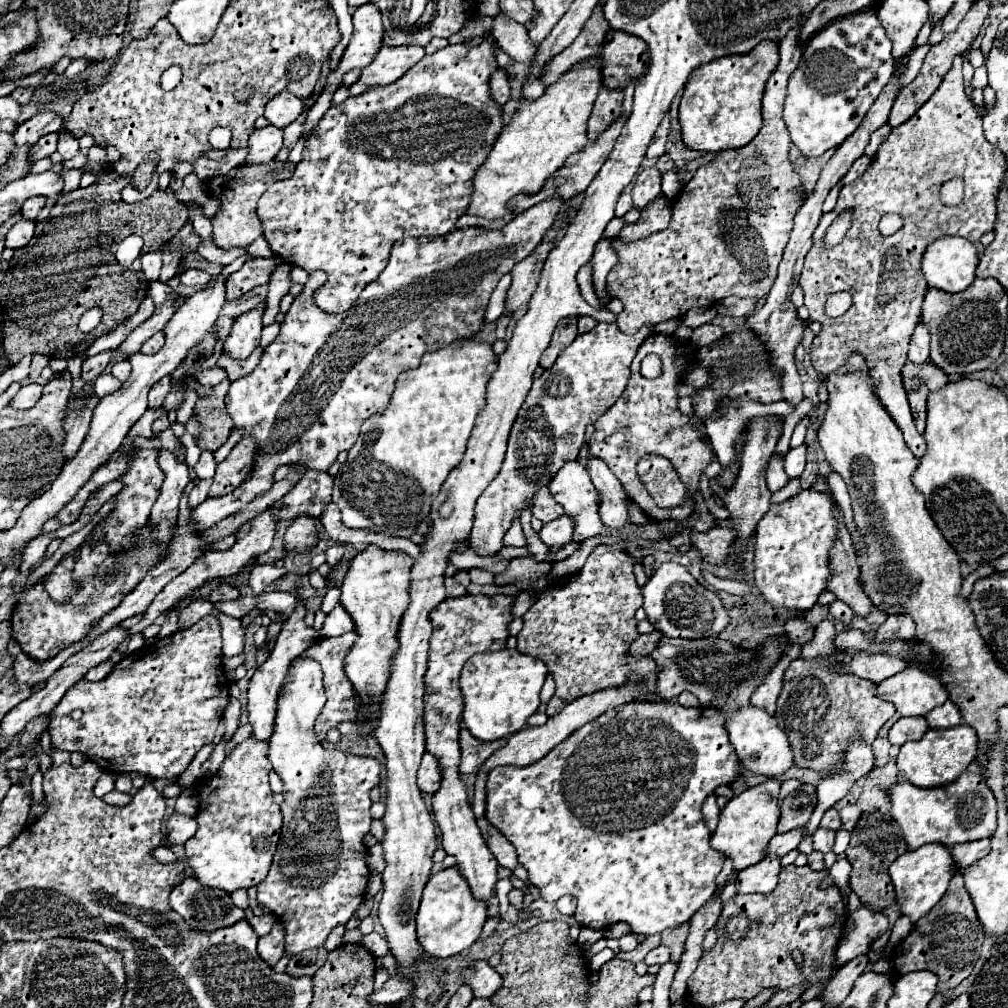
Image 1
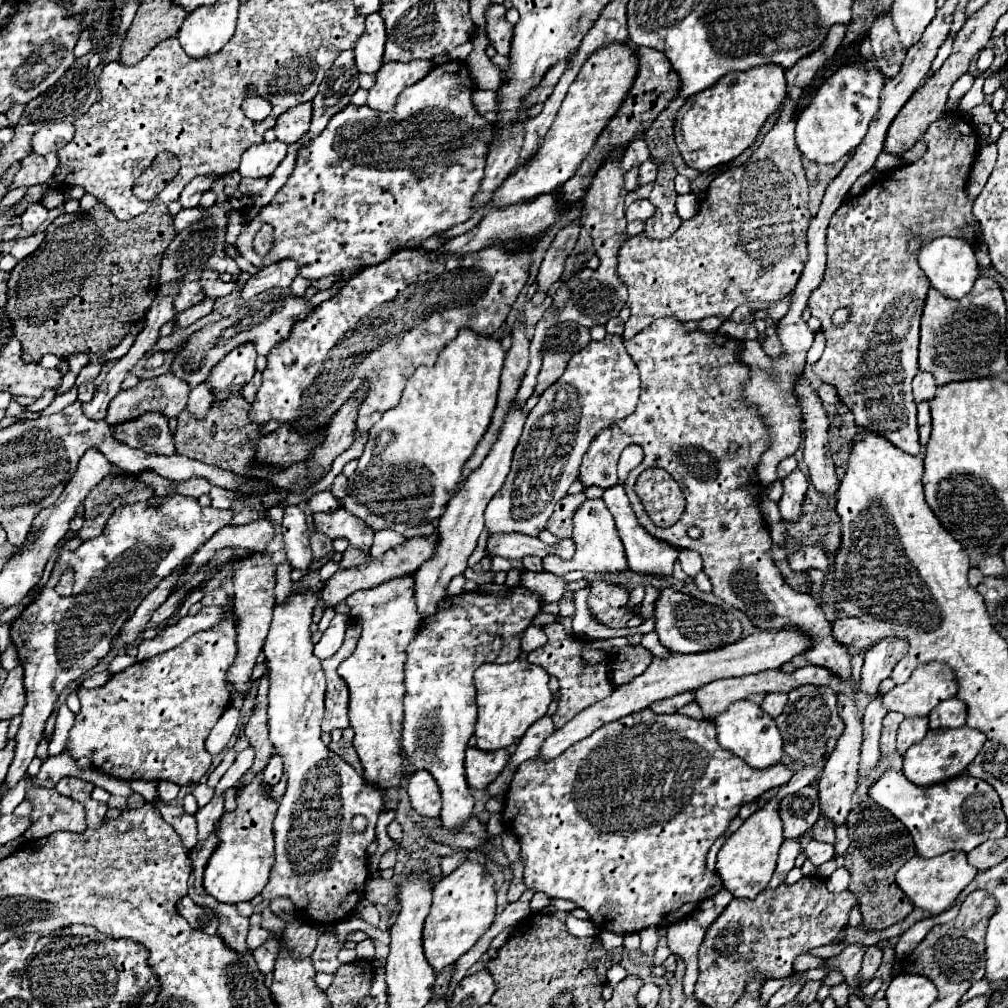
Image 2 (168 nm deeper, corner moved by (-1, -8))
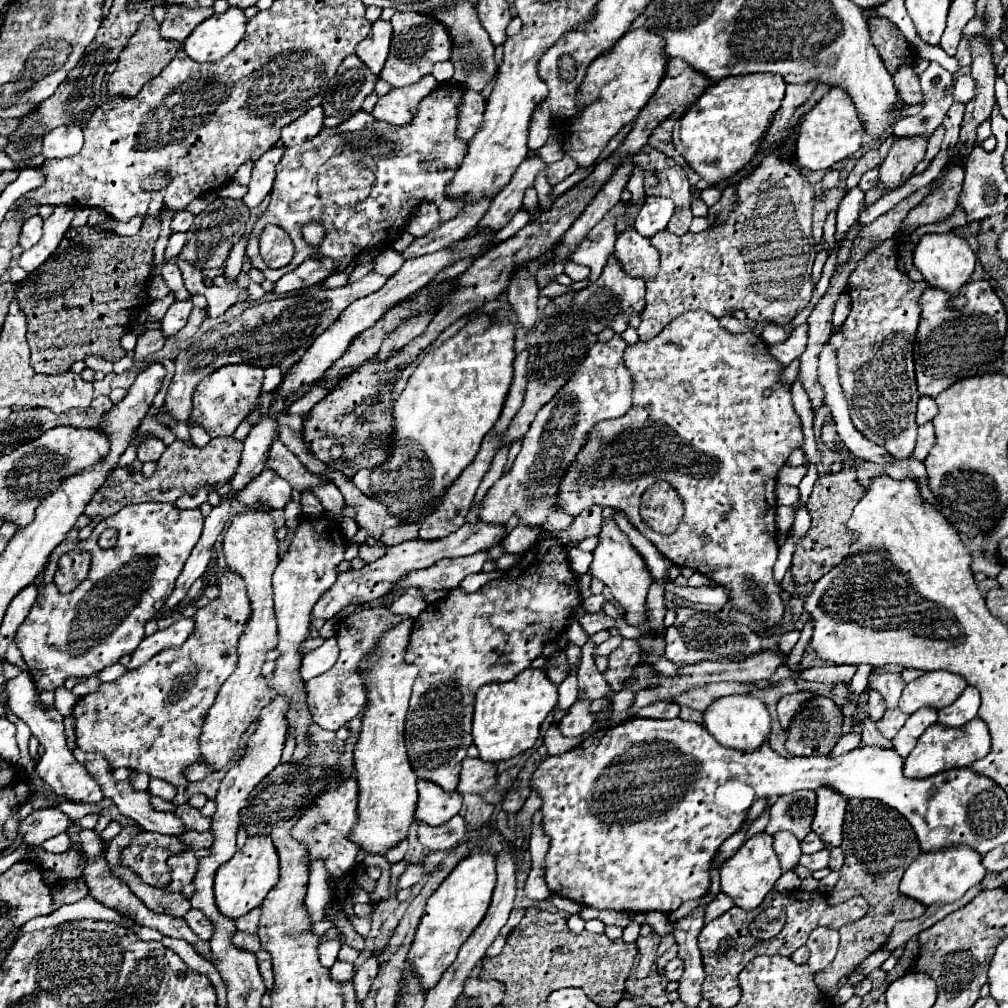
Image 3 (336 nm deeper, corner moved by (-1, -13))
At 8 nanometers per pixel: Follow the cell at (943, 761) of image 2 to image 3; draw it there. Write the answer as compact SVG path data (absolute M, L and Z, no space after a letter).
M973 719L967 723L967 727L961 727L961 729L941 727L939 723L935 723L919 737L915 749L905 759L905 777L925 779L955 767L969 767L973 761L985 757L989 749L991 749L991 735L983 719Z

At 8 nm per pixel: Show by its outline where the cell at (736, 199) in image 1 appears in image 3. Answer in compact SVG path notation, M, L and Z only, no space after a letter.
M767 155L765 161L739 183L739 205L729 215L727 223L717 229L707 229L703 233L685 233L681 237L661 231L651 237L651 243L661 253L661 267L655 281L647 283L647 305L641 313L641 325L637 329L641 341L657 337L663 327L667 327L677 315L685 311L709 311L713 317L721 319L737 309L747 313L751 321L771 321L787 325L813 297L811 271L815 263L815 241L811 237L811 213L813 213L813 185L803 179L799 167Z

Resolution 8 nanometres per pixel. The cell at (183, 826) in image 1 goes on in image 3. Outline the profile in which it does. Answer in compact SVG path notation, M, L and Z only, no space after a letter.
M187 803L179 805L177 811L175 811L175 815L181 817L183 823L185 823L185 827L191 829L191 831L209 831L209 827L211 827L211 817L201 815L199 809L195 809L195 807L187 805Z

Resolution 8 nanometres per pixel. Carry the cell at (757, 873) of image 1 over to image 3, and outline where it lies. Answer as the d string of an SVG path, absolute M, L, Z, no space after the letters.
M789 831L775 833L773 835L773 847L775 847L775 853L781 861L783 871L797 867L799 857L801 857L801 847L799 847L799 839L795 835L789 835Z

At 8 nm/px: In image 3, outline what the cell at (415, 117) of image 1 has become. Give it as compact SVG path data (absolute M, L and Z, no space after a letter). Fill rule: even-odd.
M439 85L419 103L413 123L405 127L393 127L375 121L363 131L345 135L341 123L339 127L325 127L317 137L299 147L285 149L285 155L277 165L277 177L269 195L269 205L255 223L247 243L247 257L251 259L251 265L273 283L285 273L295 271L307 257L315 253L339 261L337 271L343 271L353 261L357 251L389 245L395 237L399 237L399 233L405 231L409 215L423 201L435 203L439 207L441 221L453 219L461 211L463 203L445 197L445 187L451 183L467 153L467 143L455 135L461 93L463 89L457 85ZM359 167L375 175L369 197L363 201L359 201L355 195L355 177ZM309 221L321 221L327 227L325 241L317 249L305 243L301 235L301 227ZM269 223L285 229L295 243L295 257L287 267L269 269L259 257L259 235Z

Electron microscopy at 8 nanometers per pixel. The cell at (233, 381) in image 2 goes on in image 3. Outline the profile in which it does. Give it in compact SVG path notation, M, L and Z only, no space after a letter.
M225 365L217 369L213 375L209 375L209 379L203 379L197 385L197 391L193 393L193 411L189 421L205 427L211 437L231 437L239 423L253 409L261 393L263 375L263 369L253 365Z

